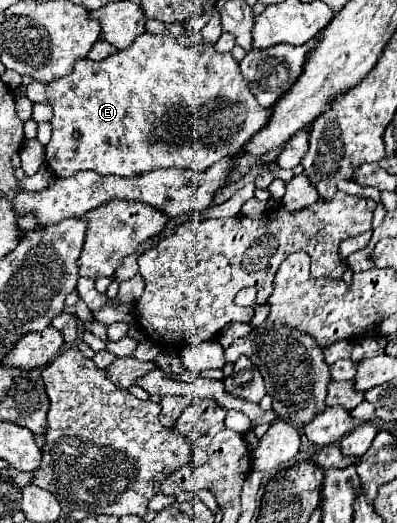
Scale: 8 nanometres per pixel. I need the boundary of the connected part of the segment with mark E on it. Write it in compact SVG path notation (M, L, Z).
M168 31L162 35L142 33L130 47L104 61L76 61L68 77L46 85L46 97L54 111L46 163L58 177L88 169L120 177L134 177L158 167L204 171L228 153L240 151L272 115L270 107L258 105L230 53L218 53L212 45L182 47Z

